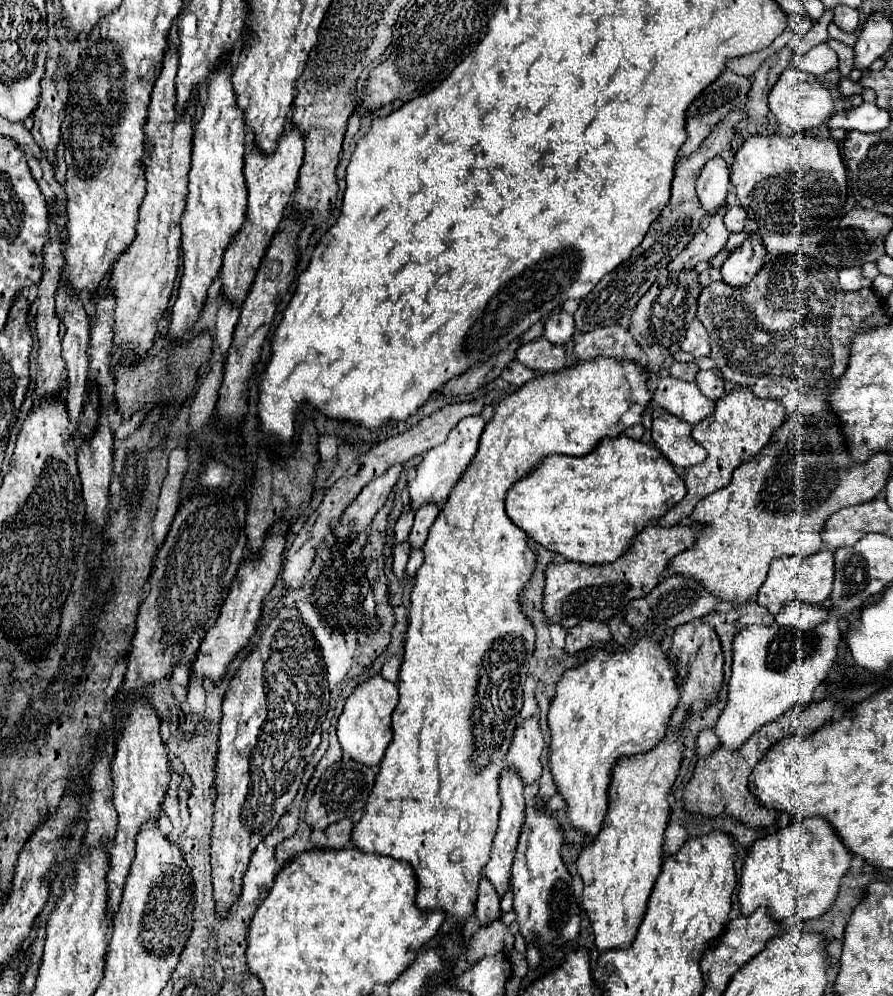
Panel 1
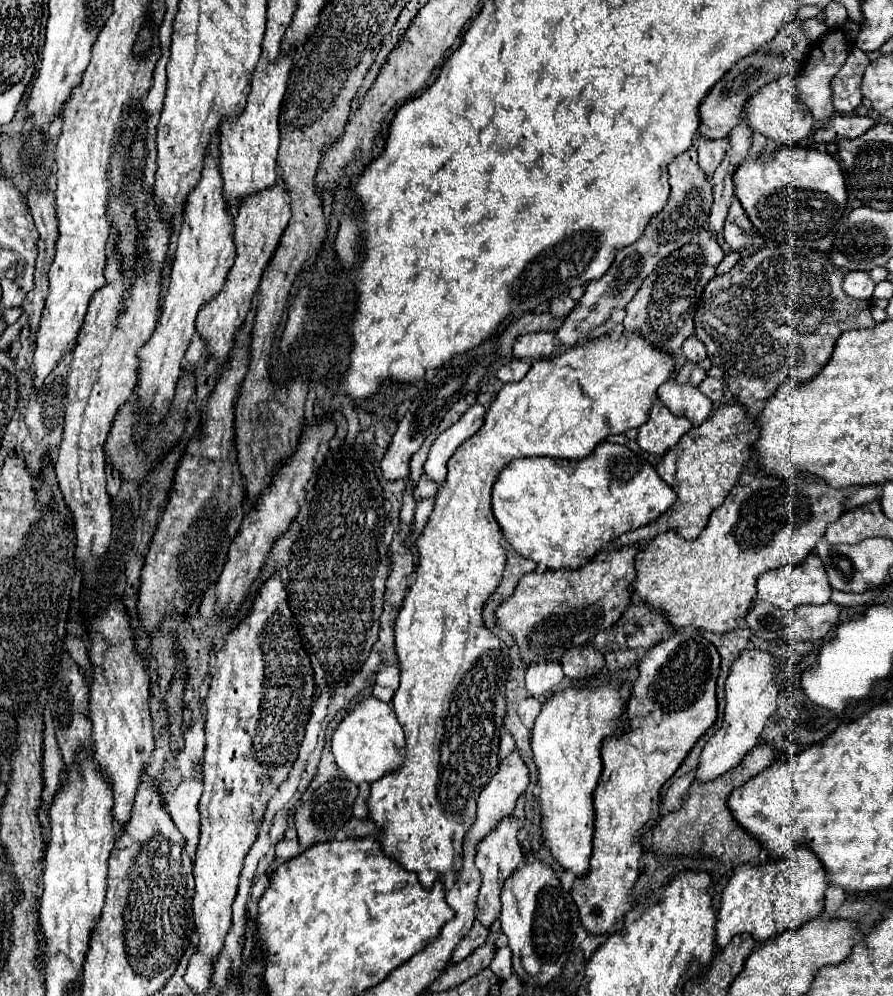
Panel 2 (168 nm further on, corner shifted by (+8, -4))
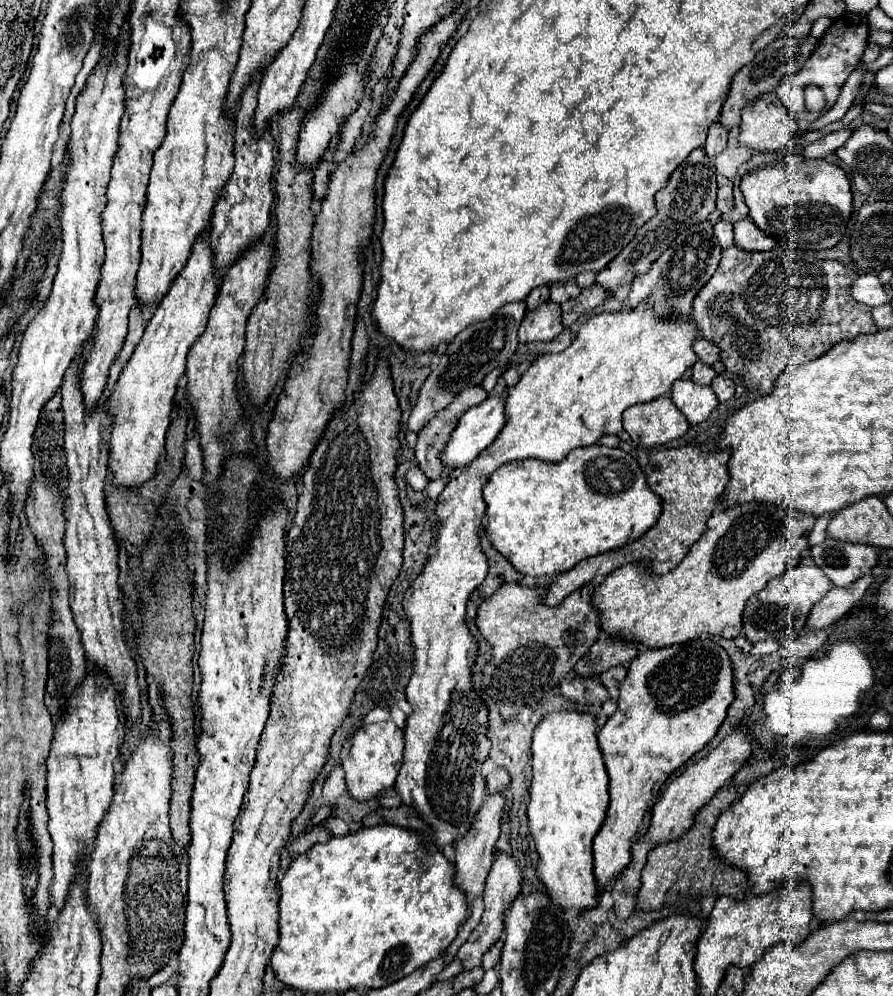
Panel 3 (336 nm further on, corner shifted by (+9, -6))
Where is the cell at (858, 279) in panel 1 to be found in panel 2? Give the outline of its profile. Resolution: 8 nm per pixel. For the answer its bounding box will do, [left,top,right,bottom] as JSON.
[844,271,874,299]

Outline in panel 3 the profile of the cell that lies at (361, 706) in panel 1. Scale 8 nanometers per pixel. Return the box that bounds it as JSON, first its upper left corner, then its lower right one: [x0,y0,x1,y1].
[341,721,405,803]

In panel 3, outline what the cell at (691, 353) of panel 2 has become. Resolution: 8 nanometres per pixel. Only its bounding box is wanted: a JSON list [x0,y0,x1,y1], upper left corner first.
[693,339,719,365]

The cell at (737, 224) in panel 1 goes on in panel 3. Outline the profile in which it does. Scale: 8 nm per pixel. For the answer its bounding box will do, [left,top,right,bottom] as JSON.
[735,219,775,251]

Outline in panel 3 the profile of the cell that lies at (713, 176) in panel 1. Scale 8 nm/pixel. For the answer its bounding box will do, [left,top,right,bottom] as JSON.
[705,123,727,157]

